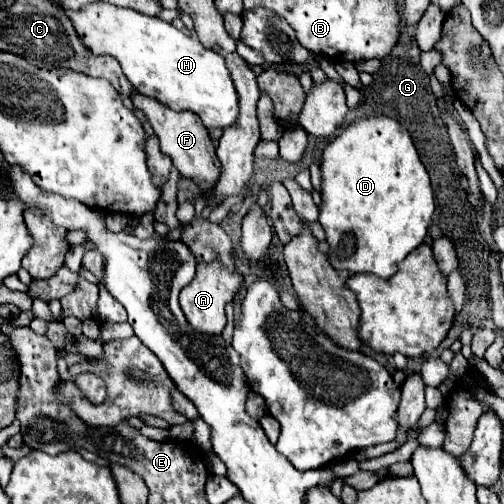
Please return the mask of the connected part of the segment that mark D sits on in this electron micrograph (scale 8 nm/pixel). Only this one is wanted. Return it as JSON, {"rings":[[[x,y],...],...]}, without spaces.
{"rings":[[[382,114],[356,118],[326,146],[320,168],[322,206],[318,220],[326,230],[326,240],[330,244],[330,264],[336,270],[370,272],[380,278],[390,278],[396,272],[398,262],[402,262],[416,246],[424,242],[436,210],[430,176],[418,156],[412,136],[398,120]]]}

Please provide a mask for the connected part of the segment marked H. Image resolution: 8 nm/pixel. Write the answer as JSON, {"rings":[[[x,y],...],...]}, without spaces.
{"rings":[[[96,2],[96,4],[90,4],[88,8],[82,8],[80,12],[66,12],[66,14],[72,20],[76,32],[80,32],[84,44],[96,54],[114,56],[120,62],[126,78],[132,82],[132,86],[140,94],[148,94],[150,98],[160,100],[162,104],[166,104],[172,110],[190,110],[190,112],[198,114],[208,130],[210,128],[228,128],[236,122],[238,94],[236,94],[236,86],[232,82],[230,70],[226,68],[226,60],[222,54],[218,54],[210,48],[204,48],[204,44],[200,44],[194,36],[186,36],[174,24],[164,22],[156,16],[146,16],[136,10],[112,6],[106,2]]]}

